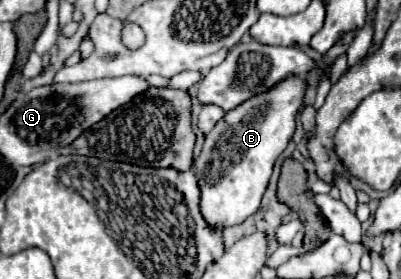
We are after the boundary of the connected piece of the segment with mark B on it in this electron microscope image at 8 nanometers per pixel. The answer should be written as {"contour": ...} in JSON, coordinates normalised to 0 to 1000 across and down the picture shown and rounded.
{"contour":[[[718,276],[668,333],[638,341],[569,398],[514,484],[504,548],[484,577],[484,613],[499,663],[499,763],[529,828],[599,806],[643,756],[678,599],[733,477],[758,326],[763,290],[753,276]]]}

